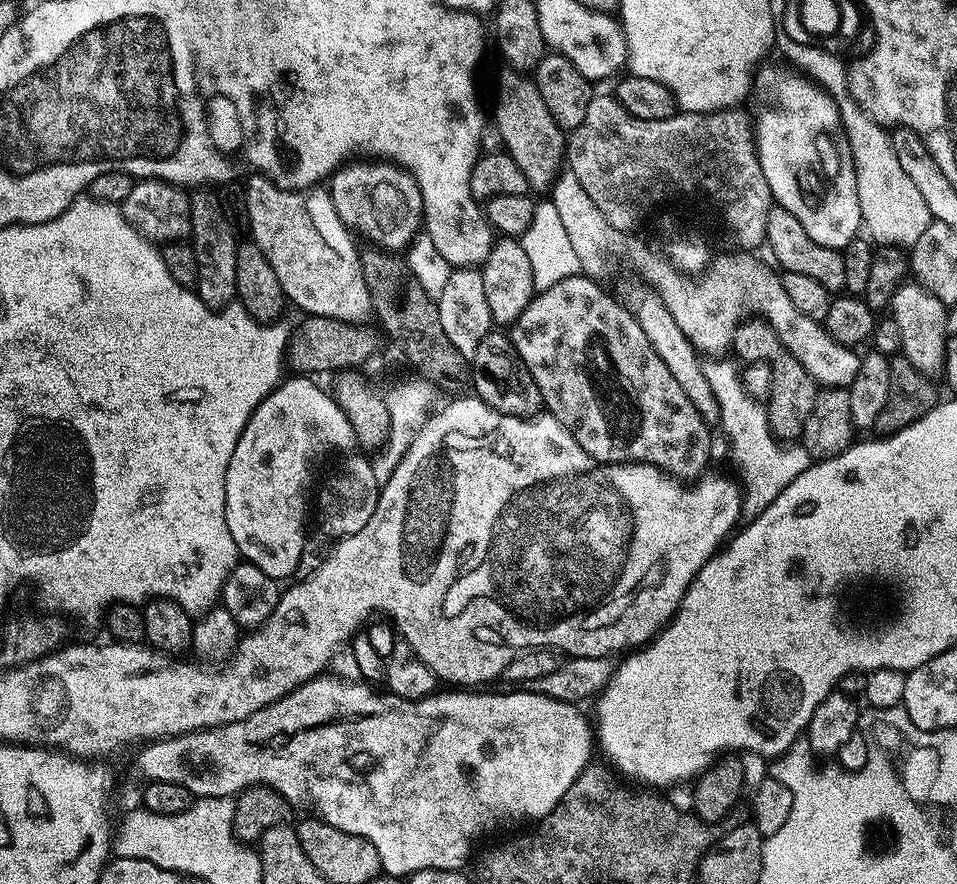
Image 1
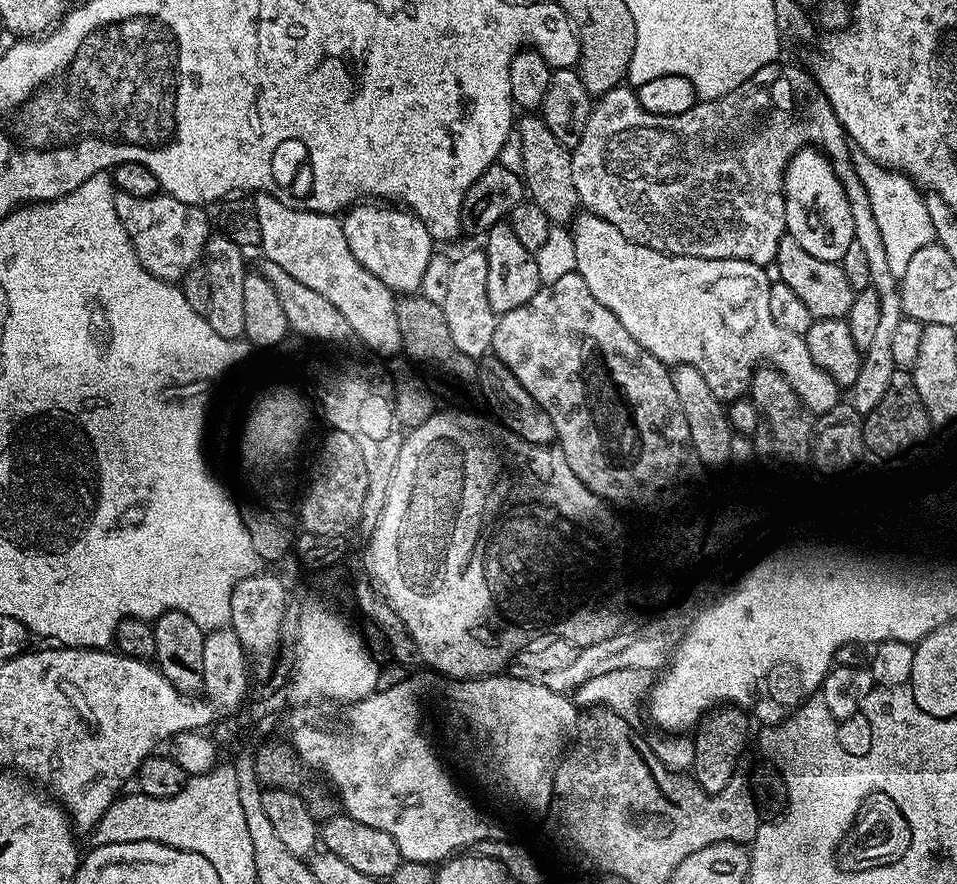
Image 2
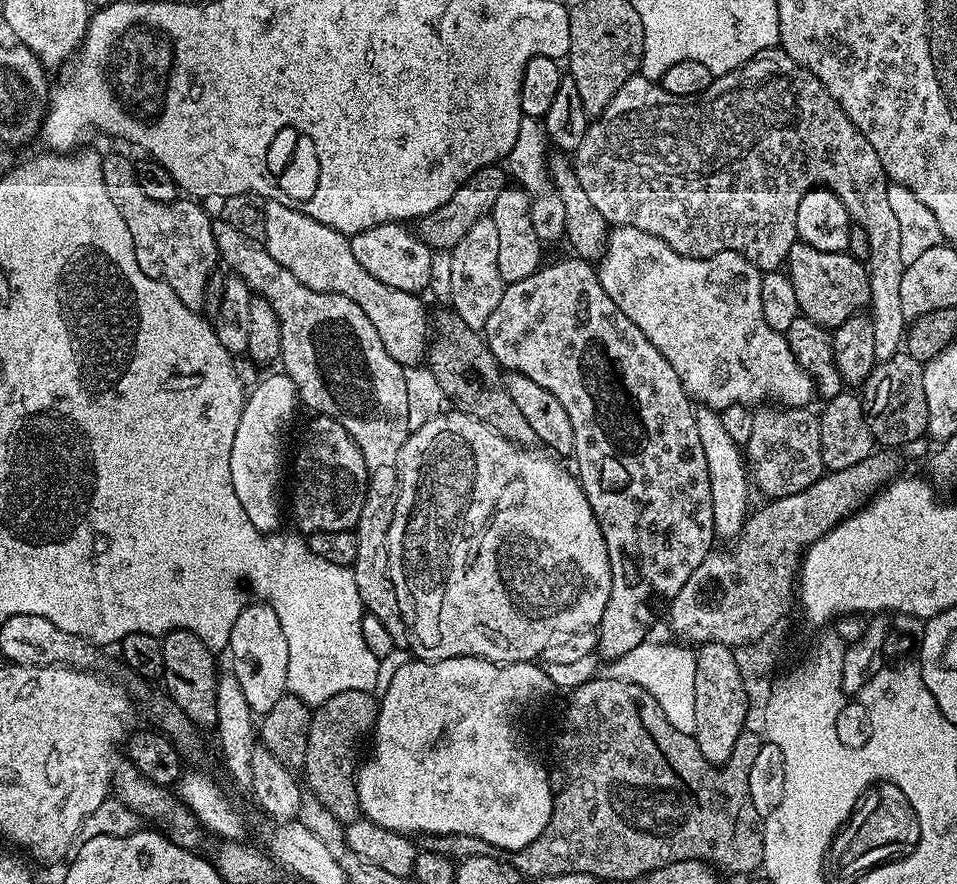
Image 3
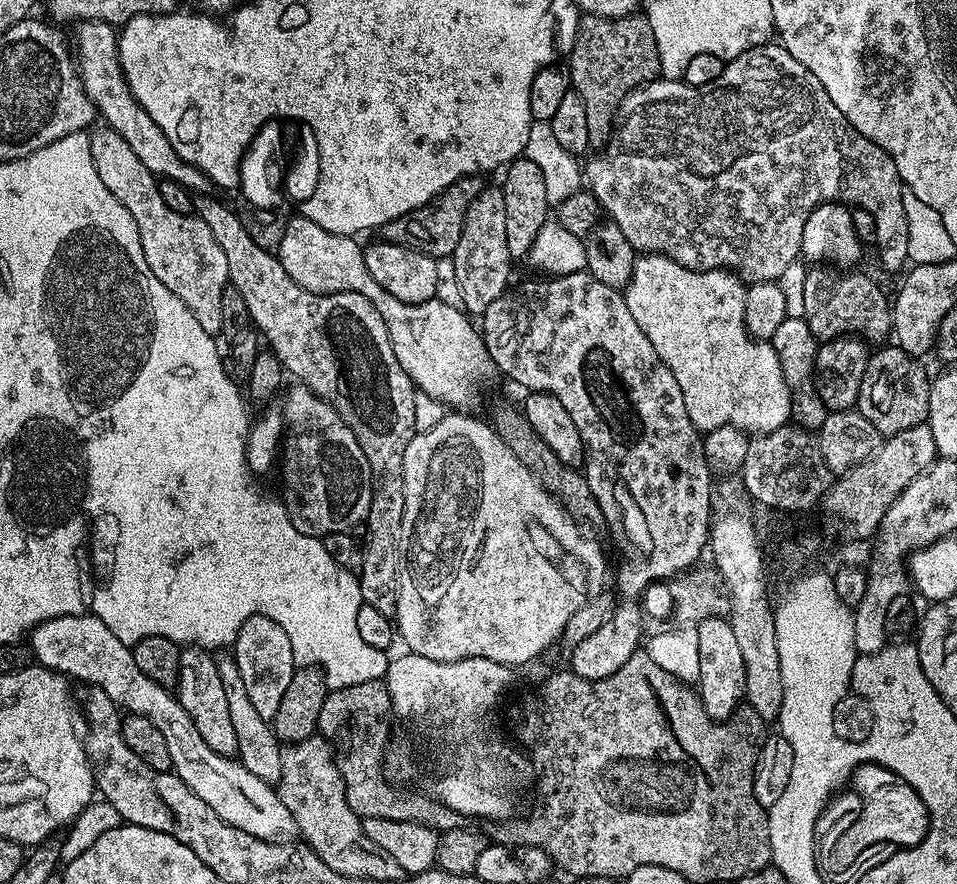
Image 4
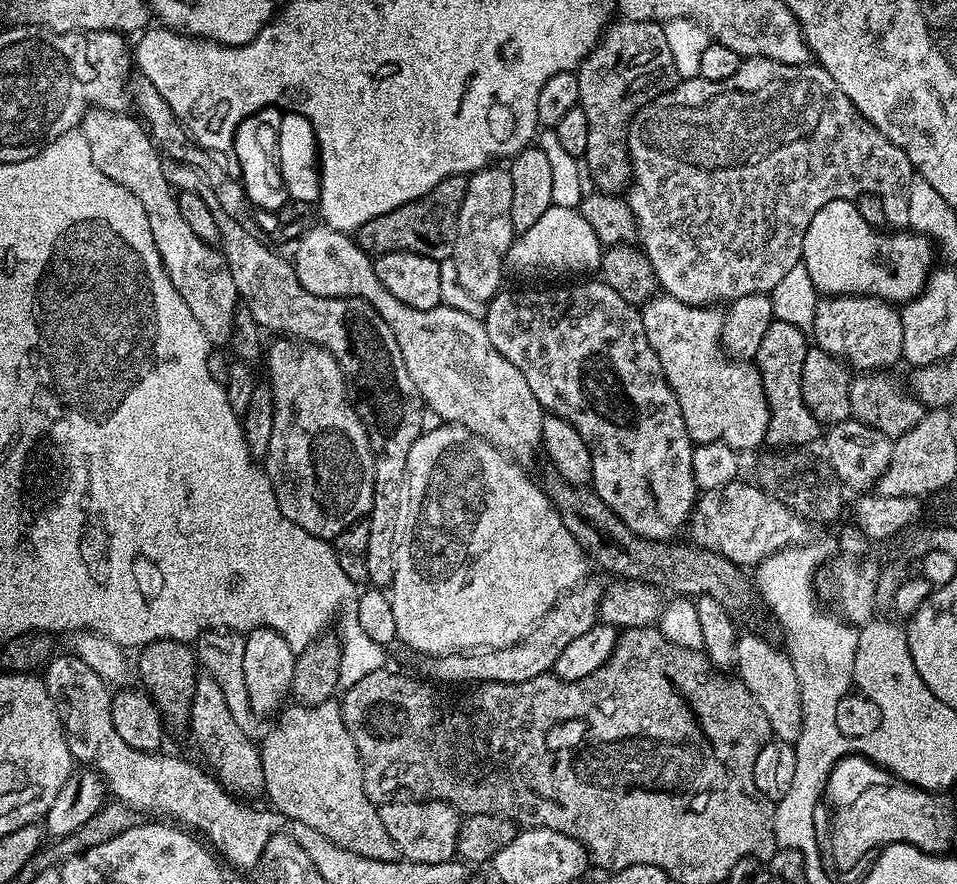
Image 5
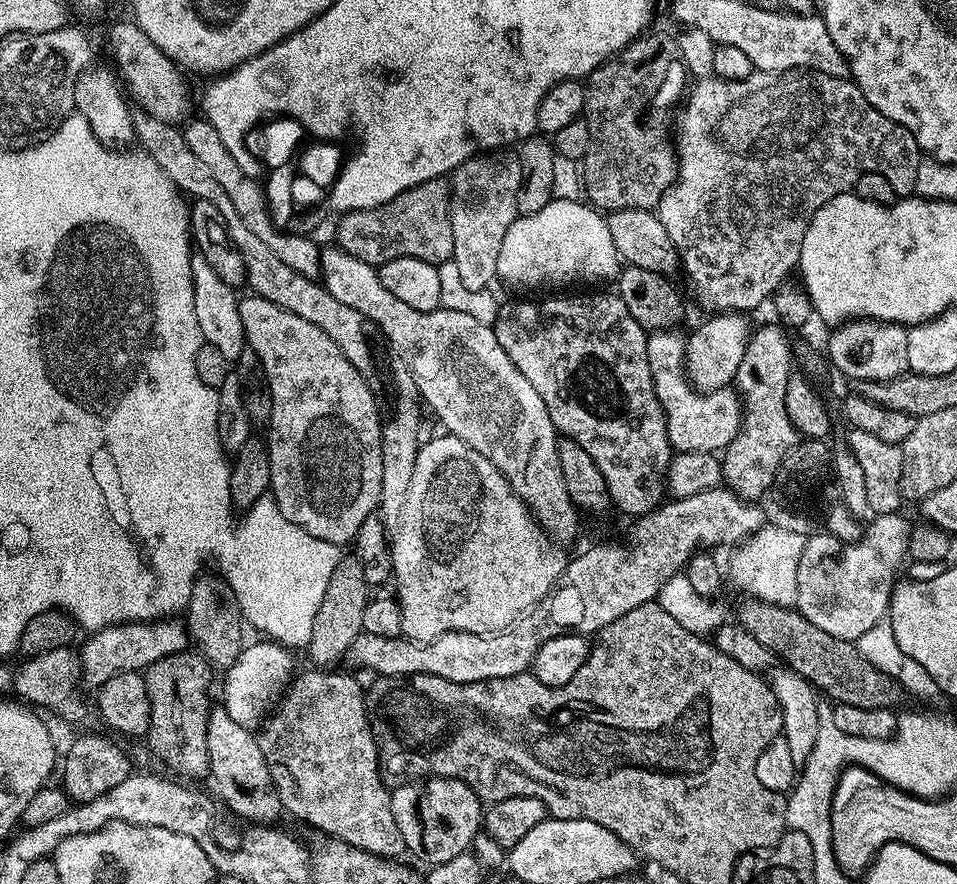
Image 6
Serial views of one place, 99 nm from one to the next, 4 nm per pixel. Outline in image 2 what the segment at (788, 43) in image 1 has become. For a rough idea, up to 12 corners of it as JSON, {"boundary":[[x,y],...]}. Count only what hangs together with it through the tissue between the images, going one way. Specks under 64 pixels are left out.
{"boundary":[[878,163],[864,188],[890,270],[934,238],[925,193]]}

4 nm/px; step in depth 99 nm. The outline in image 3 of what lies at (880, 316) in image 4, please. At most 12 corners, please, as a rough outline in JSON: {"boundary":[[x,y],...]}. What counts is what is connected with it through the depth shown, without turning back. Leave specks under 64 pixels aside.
{"boundary":[[797,242],[786,271],[801,313],[835,330],[870,305],[868,268]]}

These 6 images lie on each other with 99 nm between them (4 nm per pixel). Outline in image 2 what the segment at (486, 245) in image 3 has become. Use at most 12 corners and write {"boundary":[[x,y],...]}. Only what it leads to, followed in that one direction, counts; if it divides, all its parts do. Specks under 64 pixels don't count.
{"boundary":[[487,251],[452,260],[442,305],[460,352],[491,349]]}

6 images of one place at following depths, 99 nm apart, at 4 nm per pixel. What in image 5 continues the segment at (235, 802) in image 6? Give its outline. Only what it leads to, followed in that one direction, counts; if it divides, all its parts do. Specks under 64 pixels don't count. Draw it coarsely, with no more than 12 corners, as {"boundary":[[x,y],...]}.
{"boundary":[[197,675],[186,724],[229,793],[264,792],[259,747]]}

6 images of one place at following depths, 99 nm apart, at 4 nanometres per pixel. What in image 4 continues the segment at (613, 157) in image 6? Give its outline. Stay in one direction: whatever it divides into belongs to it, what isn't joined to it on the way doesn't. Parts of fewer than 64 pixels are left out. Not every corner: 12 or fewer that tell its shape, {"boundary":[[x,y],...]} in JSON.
{"boundary":[[644,14],[585,15],[566,67],[590,145],[660,76]]}

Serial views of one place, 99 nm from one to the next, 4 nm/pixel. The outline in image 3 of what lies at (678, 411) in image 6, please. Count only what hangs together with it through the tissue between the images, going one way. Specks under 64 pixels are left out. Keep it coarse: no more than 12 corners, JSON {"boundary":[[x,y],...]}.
{"boundary":[[616,226],[602,290],[697,405],[807,408],[745,256]]}

